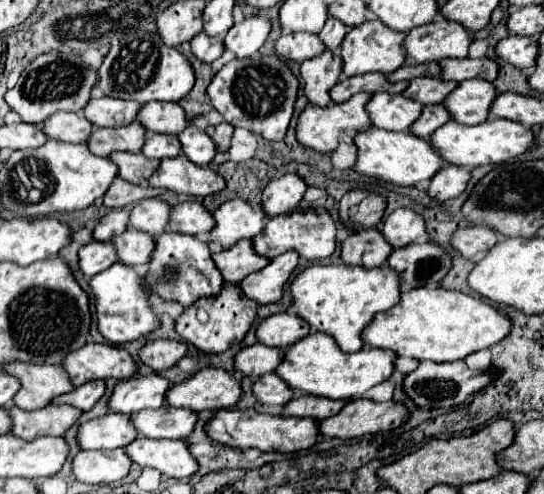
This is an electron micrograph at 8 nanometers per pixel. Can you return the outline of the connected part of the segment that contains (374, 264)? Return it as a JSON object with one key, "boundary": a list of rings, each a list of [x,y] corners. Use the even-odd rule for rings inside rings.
{"boundary":[[[372,228],[350,234],[342,242],[340,258],[346,266],[362,266],[366,270],[372,270],[382,266],[390,256],[390,252],[392,248],[384,240],[384,236],[376,228]]]}

